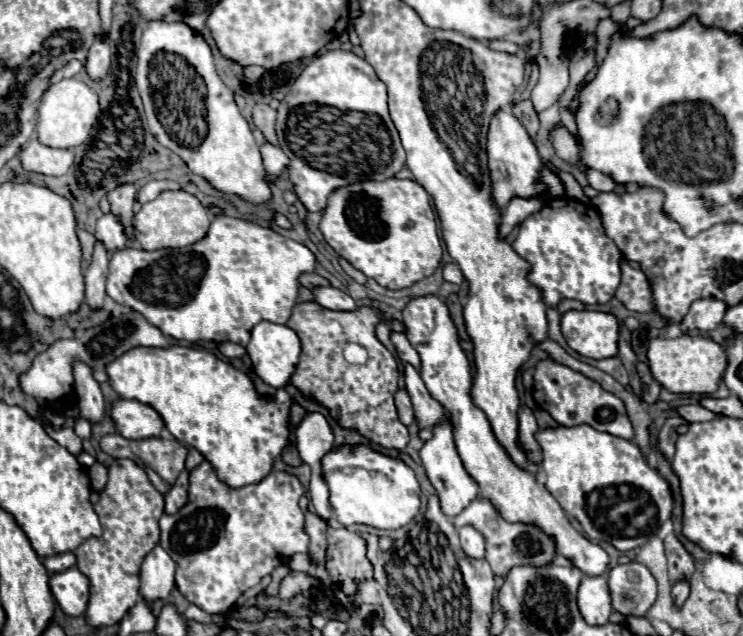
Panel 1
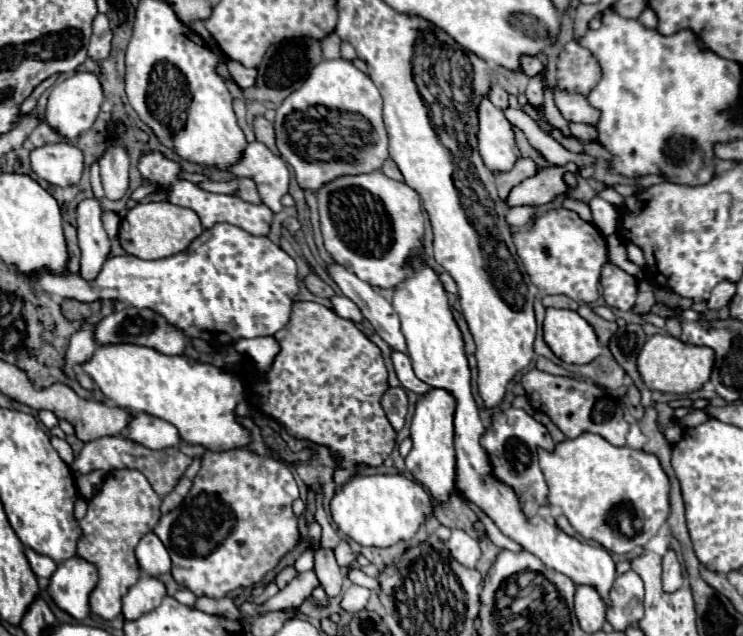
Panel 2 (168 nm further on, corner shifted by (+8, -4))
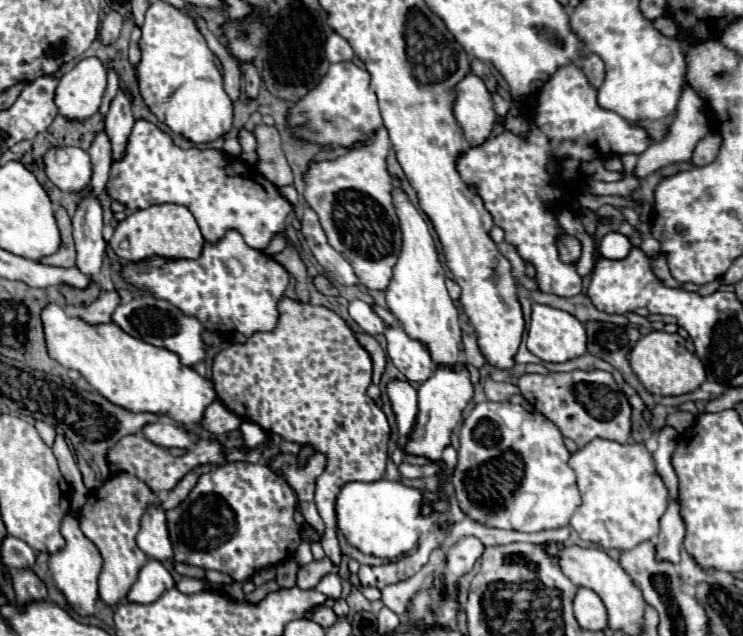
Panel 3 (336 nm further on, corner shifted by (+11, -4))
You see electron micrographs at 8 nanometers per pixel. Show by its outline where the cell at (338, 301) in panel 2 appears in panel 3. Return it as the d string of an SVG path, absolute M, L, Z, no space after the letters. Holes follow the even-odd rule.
M359 299L351 301L349 315L369 335L377 335L377 333L385 331L385 325L381 325L381 319L371 311L371 307L365 301L359 301Z

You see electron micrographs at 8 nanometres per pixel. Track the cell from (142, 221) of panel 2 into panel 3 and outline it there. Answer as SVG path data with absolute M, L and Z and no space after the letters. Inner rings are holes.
M151 205L147 209L137 209L125 217L109 241L113 251L125 261L141 261L153 255L167 259L197 259L203 249L203 235L191 211L183 205Z

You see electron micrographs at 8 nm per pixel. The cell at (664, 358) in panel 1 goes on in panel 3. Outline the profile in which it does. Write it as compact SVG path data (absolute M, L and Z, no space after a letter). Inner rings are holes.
M651 331L643 335L629 355L633 373L643 387L653 395L683 395L695 391L705 381L705 367L701 359L685 347L685 339L677 333Z

